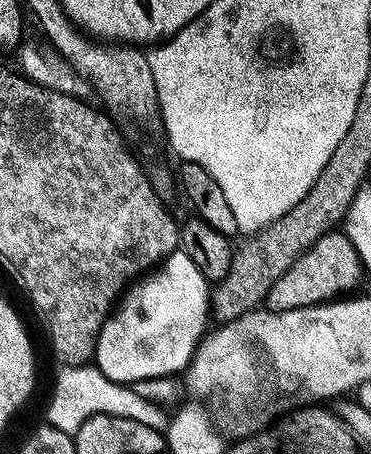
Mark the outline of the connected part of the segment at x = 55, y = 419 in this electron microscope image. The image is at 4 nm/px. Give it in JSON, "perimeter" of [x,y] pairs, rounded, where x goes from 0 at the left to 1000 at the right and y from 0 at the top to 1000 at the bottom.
{"perimeter":[[[259,806],[189,808],[167,819],[154,835],[154,855],[143,861],[143,890],[132,896],[129,923],[129,930],[140,938],[156,941],[162,949],[202,954],[243,914],[332,916],[431,952],[442,952],[453,938],[456,919],[450,910],[447,914],[439,910],[442,899],[385,874],[358,879],[356,850],[315,844],[315,861],[326,861],[326,870],[337,870],[337,879],[294,879],[294,833],[275,817],[264,817]]]}

